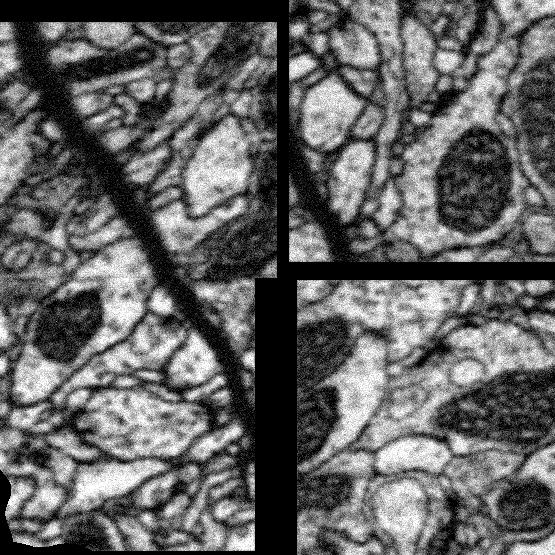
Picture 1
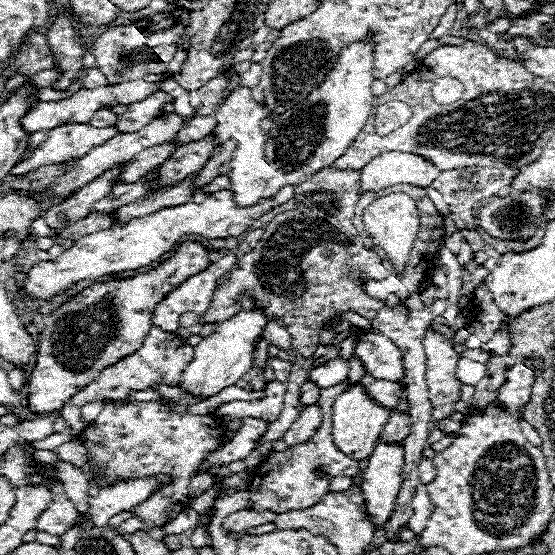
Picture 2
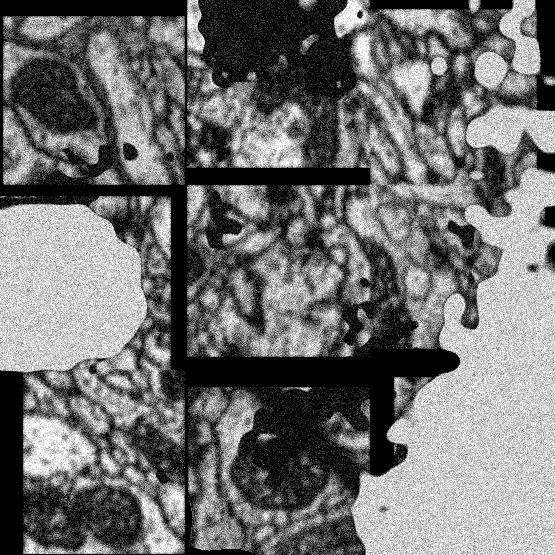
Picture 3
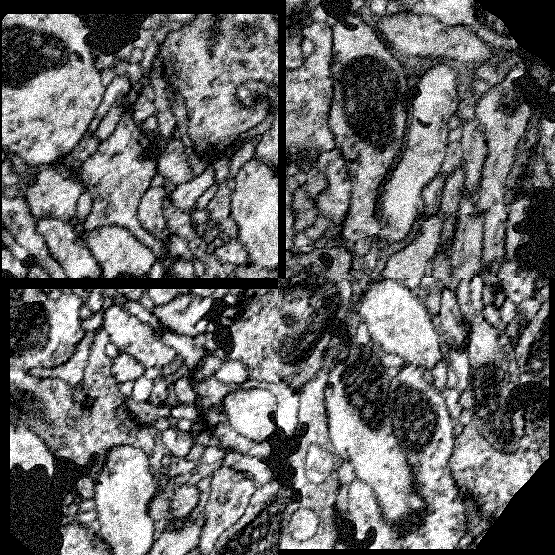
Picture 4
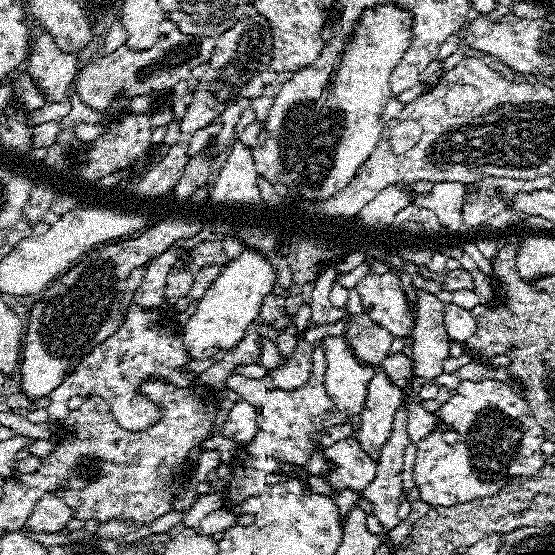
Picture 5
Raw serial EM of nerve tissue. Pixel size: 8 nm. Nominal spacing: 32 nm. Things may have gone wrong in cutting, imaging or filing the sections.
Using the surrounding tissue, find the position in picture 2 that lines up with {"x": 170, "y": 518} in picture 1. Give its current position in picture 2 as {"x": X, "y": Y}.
{"x": 180, "y": 531}

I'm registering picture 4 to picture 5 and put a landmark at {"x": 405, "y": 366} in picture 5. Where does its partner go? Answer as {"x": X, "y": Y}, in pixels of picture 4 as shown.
{"x": 129, "y": 298}

